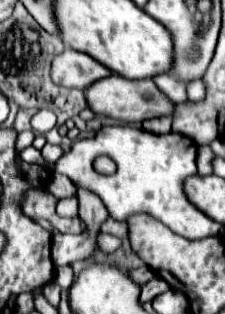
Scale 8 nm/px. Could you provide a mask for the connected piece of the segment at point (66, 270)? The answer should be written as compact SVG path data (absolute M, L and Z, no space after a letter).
M61 266L61 268L57 268L57 272L55 272L55 282L57 282L63 290L67 290L67 288L71 286L71 282L73 282L73 268L71 268L71 266Z

